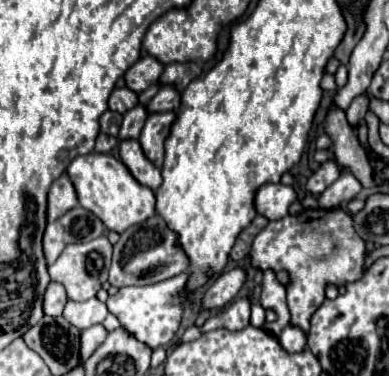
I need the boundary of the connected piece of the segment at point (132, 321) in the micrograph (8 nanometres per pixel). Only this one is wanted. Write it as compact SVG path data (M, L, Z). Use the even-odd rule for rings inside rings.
M183 272L179 276L173 276L169 280L149 284L149 286L127 286L121 288L115 296L107 298L107 308L111 314L117 316L121 326L133 334L137 340L145 342L149 348L159 348L171 342L175 336L181 316L183 316L183 306L185 306L185 284L187 284L189 274Z

